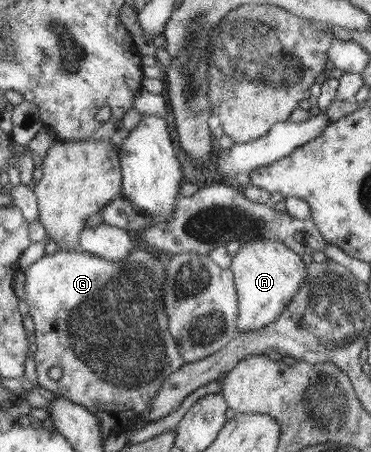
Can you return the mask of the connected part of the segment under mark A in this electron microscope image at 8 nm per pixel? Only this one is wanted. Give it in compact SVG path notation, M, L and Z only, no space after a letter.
M260 239L241 243L243 248L230 266L238 300L236 331L254 332L272 324L289 306L306 281L307 266L300 255L280 242Z

